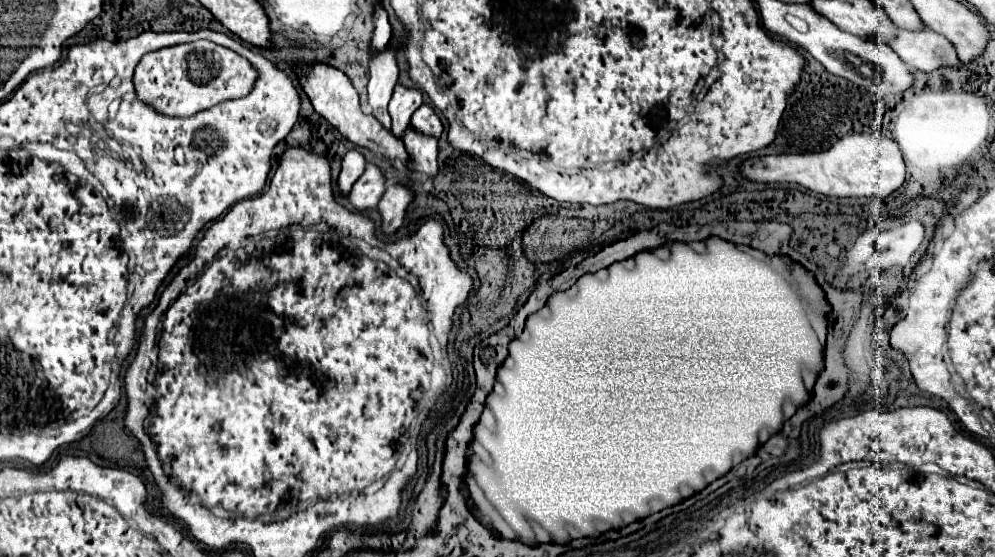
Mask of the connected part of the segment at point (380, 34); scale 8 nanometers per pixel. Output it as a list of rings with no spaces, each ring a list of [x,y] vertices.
[[[374,5],[374,33],[370,41],[370,53],[384,51],[390,41],[390,25],[388,25],[388,15],[382,9],[382,5]]]

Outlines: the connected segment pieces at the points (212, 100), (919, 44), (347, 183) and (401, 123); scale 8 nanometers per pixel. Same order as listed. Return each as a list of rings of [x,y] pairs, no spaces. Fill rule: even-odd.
[[[176,45],[154,51],[142,59],[134,79],[138,97],[170,117],[188,117],[226,99],[244,97],[254,83],[256,71],[252,65],[220,45]]]
[[[928,27],[922,31],[900,29],[900,35],[890,41],[890,47],[912,71],[932,73],[940,67],[960,69],[962,65],[952,43]]]
[[[348,151],[346,157],[342,159],[342,171],[338,175],[338,189],[342,195],[348,195],[352,185],[358,181],[358,177],[364,173],[366,161],[358,151]]]
[[[402,85],[394,87],[394,95],[390,99],[388,111],[392,117],[392,133],[402,139],[404,131],[410,127],[412,113],[422,105],[422,95],[416,89],[406,89]]]

